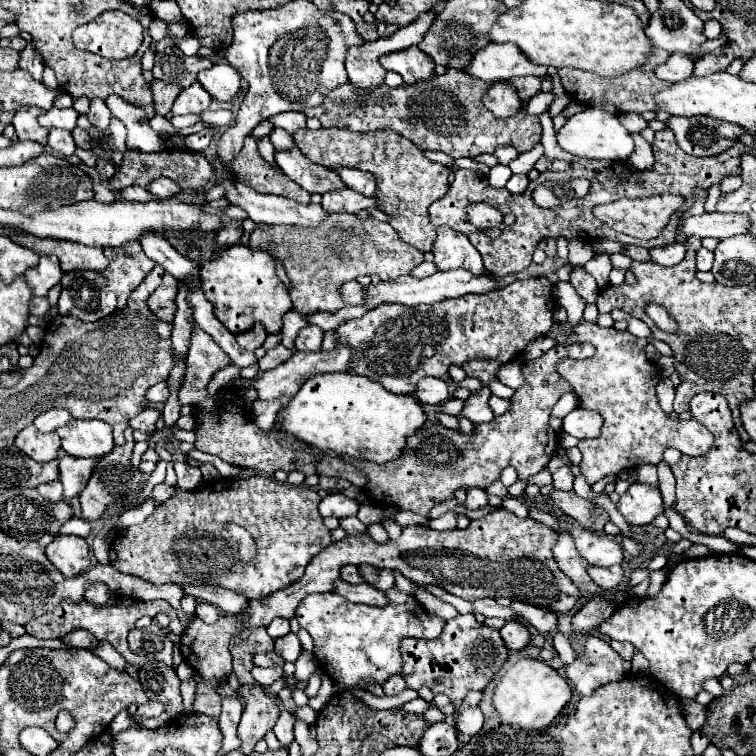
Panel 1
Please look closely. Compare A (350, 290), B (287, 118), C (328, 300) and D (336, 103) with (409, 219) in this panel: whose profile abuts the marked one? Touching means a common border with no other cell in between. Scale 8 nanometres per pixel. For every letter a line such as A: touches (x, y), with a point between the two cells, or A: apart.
A: apart
B: touches (298, 129)
C: touches (402, 239)
D: touches (377, 130)

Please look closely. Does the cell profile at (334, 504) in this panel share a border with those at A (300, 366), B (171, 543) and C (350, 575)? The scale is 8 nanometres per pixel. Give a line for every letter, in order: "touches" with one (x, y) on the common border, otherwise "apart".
A: apart
B: touches (319, 510)
C: apart

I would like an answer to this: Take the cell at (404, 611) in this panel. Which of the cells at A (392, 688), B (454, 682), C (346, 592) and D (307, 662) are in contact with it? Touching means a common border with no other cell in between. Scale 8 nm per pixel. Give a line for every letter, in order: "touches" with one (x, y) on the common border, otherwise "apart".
A: touches (389, 677)
B: touches (416, 638)
C: touches (361, 602)
D: touches (315, 659)

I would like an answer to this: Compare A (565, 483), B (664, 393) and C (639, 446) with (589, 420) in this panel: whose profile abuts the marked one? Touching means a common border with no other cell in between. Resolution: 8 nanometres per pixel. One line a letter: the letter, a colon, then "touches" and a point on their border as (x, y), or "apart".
A: apart
B: apart
C: touches (601, 417)

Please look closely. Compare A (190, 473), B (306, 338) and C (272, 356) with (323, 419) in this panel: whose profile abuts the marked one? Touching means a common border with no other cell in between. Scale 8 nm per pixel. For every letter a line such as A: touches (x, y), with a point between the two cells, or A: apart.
A: apart
B: apart
C: apart

